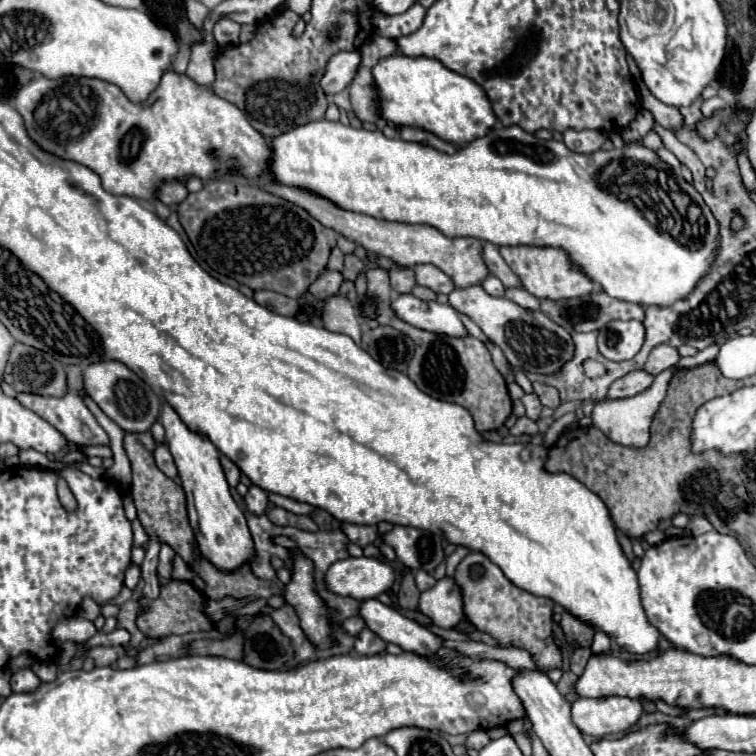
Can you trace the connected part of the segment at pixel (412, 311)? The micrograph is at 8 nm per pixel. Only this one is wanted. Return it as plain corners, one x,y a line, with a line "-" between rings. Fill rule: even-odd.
407,293
391,301
391,309
401,321
417,329
443,333
449,337
465,335
465,327
459,321
457,311
451,305
441,305
437,301
421,301
415,295

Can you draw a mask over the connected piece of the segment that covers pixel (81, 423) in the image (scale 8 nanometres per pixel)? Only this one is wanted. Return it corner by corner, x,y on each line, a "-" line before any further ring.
67,391
65,397
45,397
19,393
17,401
59,429
71,443
77,445
109,445
107,433
97,423
77,393

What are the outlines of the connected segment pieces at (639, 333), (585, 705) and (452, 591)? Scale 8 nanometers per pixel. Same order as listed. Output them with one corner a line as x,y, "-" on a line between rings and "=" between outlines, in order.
611,321
599,331
599,351
611,361
633,359
645,341
645,327
639,321
=
627,697
577,699
571,703
573,725
585,733
601,739
603,735
627,731
643,715
643,705
=
443,577
429,591
421,593
419,609
431,617
433,625
451,629
463,619
463,597
461,587
453,577

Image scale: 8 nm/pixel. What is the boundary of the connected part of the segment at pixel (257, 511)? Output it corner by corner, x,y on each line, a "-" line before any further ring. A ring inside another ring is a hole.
255,485
249,487
249,493
243,497
245,501
245,509
253,515
263,515
269,507
269,501
267,501
267,493

